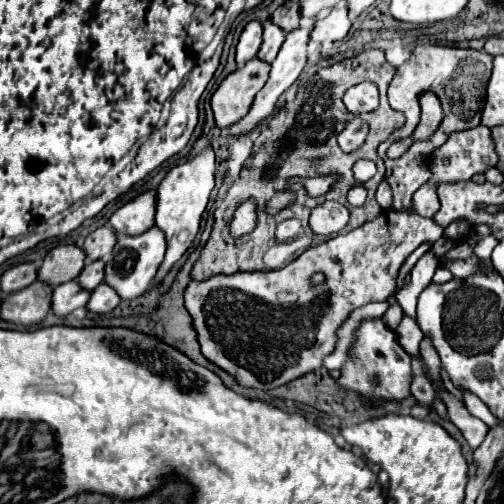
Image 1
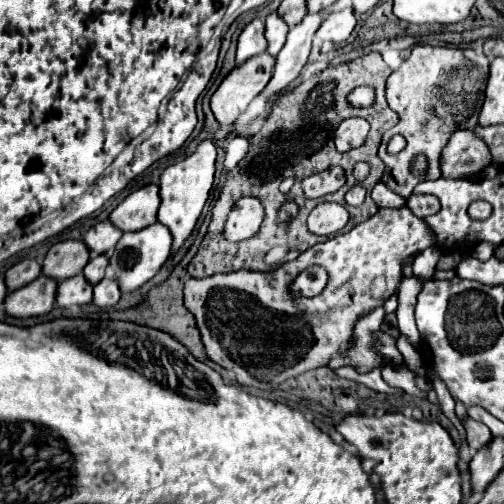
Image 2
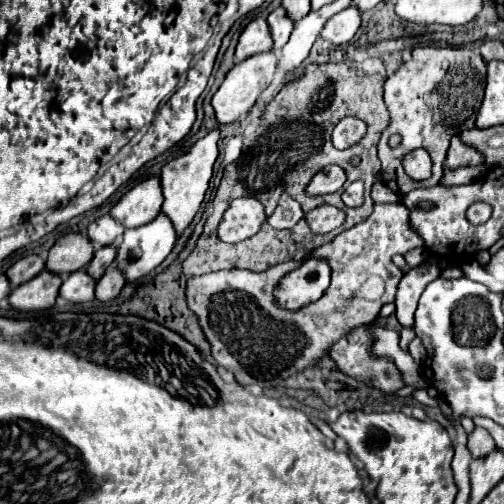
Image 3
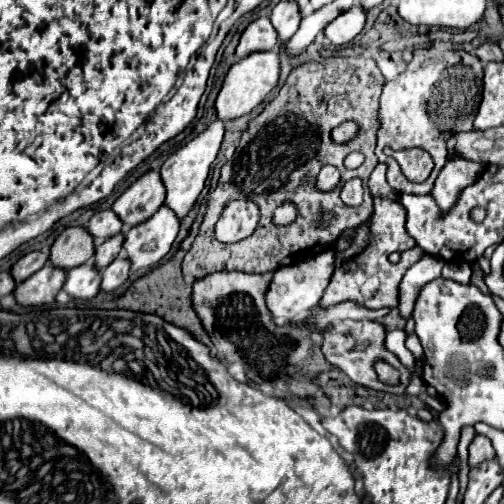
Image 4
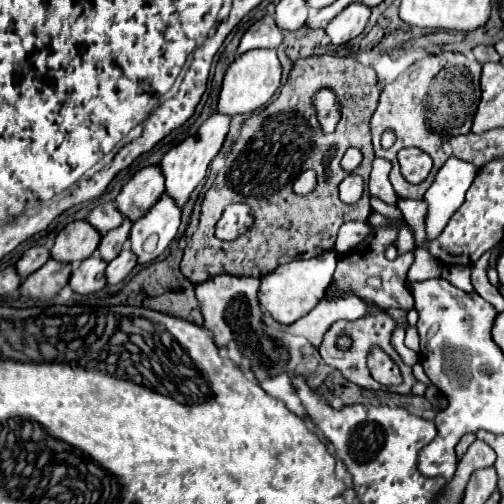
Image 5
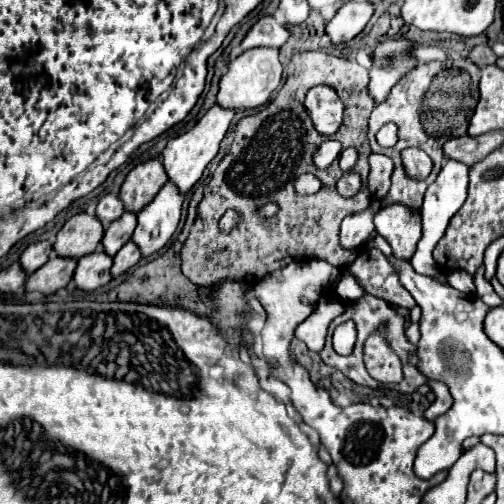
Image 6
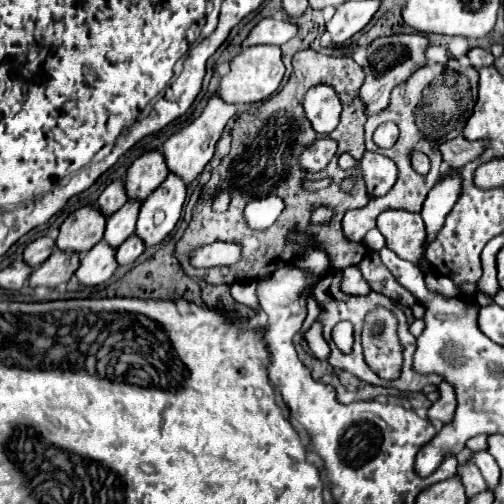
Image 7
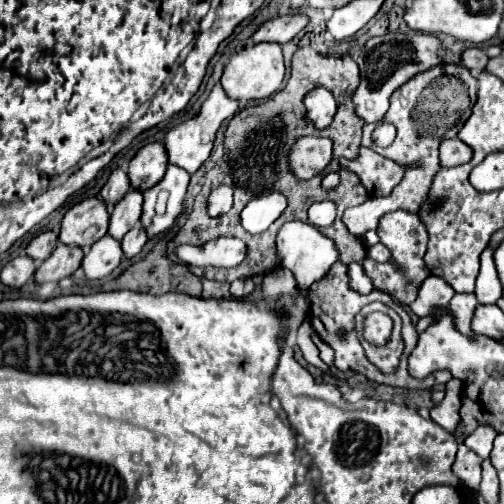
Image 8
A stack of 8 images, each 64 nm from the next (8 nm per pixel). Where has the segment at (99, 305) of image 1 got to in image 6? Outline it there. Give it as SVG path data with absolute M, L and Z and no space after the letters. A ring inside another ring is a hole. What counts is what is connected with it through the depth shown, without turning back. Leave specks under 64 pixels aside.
M132 240L128 244L124 244L118 254L114 256L114 264L112 264L112 276L118 276L122 272L126 272L128 268L136 266L136 262L140 260L140 248L136 248L136 244L132 244Z

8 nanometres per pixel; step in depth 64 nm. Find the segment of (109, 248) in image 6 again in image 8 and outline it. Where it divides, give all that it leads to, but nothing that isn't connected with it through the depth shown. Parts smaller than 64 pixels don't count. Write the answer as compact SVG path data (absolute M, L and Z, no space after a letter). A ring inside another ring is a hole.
M128 190L122 200L114 204L114 212L110 216L110 228L108 234L116 240L122 240L124 232L128 232L134 224L138 224L142 212L142 192L140 190Z

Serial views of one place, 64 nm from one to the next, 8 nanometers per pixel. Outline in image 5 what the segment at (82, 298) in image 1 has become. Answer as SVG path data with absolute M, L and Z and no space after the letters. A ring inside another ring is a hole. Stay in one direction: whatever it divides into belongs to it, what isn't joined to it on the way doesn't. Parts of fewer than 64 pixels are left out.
M92 254L90 258L82 260L76 270L72 270L68 284L72 286L74 292L78 292L82 296L94 294L106 286L106 280L104 280L104 268L106 266L108 264L98 254Z

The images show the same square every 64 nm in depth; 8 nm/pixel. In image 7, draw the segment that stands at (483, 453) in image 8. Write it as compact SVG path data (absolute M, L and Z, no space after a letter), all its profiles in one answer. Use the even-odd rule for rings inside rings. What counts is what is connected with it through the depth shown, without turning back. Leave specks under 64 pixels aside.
M488 434L470 438L470 440L466 442L466 448L470 448L472 452L482 452L482 450L488 450Z

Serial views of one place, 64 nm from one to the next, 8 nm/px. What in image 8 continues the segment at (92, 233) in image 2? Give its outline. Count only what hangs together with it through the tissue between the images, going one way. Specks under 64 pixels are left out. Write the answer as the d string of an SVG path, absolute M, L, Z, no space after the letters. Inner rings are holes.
M114 168L112 174L108 176L100 196L104 198L104 202L108 204L108 210L112 210L114 202L118 202L126 192L130 190L130 180L128 180L128 174L122 170L122 168Z

